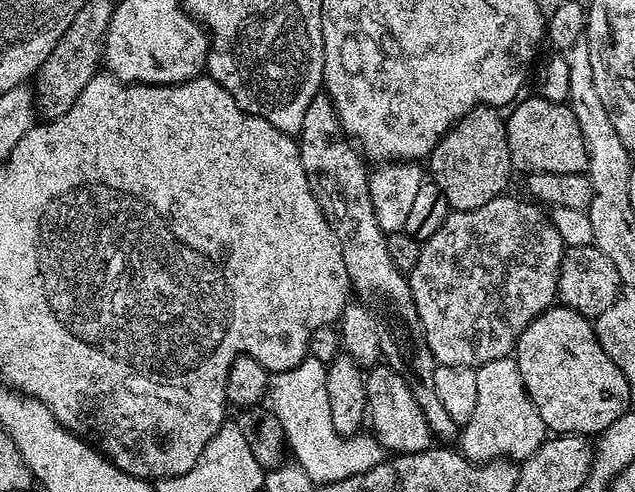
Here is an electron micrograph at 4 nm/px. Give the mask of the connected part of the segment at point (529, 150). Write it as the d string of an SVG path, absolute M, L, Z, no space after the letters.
M531 97L515 102L505 116L510 166L527 176L540 173L583 174L590 166L590 154L576 114L566 103Z

